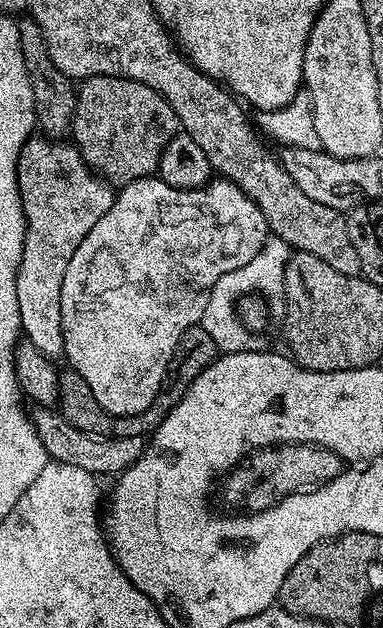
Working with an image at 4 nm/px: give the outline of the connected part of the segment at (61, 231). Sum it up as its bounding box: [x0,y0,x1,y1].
[16,138,115,357]

